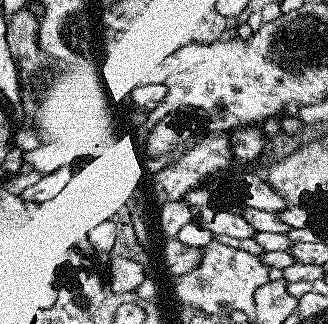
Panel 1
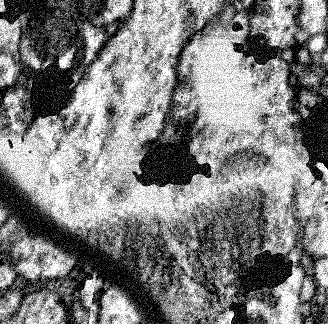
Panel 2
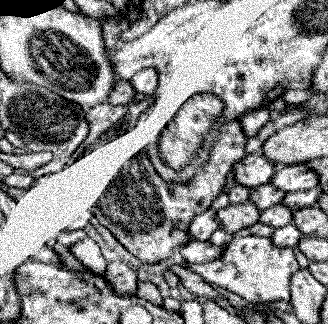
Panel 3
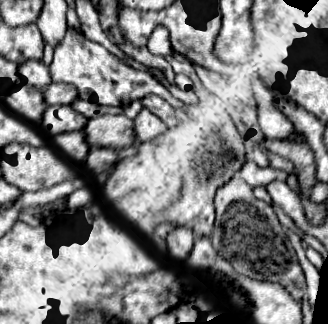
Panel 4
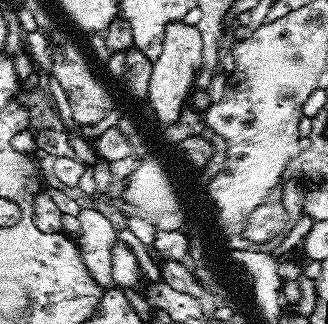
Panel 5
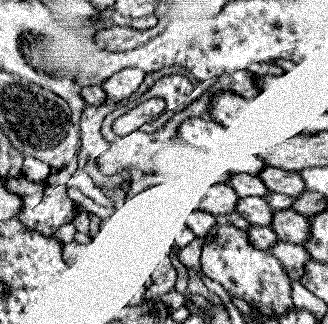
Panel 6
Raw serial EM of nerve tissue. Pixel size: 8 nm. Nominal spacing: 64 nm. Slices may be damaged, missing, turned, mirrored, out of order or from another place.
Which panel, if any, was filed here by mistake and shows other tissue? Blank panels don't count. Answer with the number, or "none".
2

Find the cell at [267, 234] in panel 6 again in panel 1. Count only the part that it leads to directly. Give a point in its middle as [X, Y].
[280, 260]

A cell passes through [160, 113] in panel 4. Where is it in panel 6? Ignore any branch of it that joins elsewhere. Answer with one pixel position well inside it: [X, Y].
[183, 236]

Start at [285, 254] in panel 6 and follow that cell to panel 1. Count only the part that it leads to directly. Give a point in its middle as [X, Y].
[301, 272]

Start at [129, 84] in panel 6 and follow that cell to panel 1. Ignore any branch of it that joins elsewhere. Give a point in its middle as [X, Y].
[149, 95]

